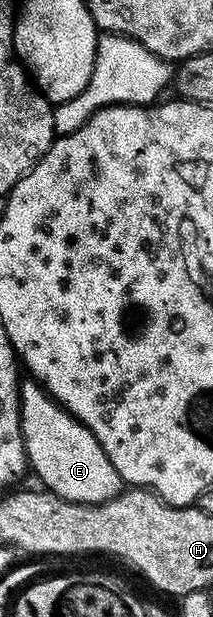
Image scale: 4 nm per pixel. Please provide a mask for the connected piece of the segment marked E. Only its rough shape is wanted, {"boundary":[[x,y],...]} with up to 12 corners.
{"boundary":[[26,380],[29,469],[69,502],[95,506],[122,477],[93,432]]}

